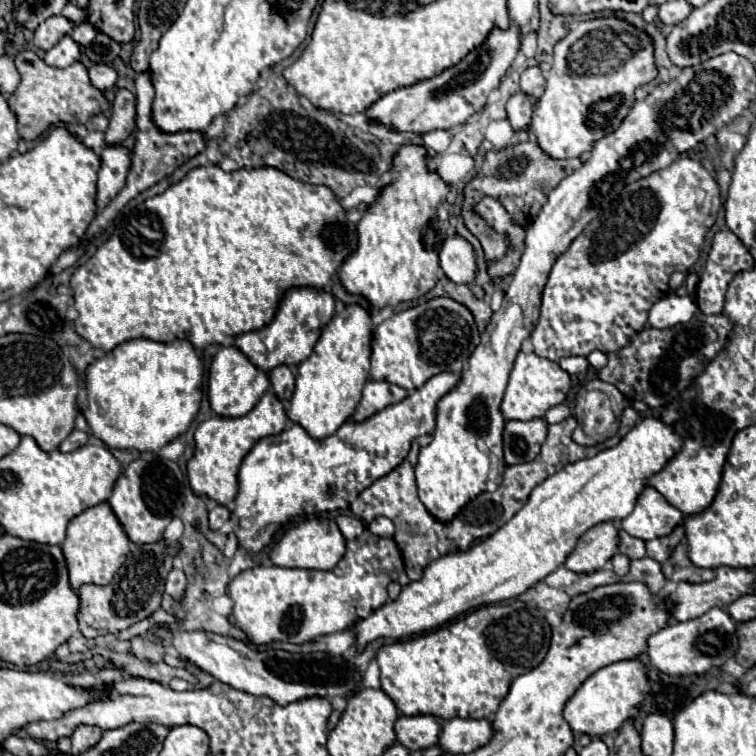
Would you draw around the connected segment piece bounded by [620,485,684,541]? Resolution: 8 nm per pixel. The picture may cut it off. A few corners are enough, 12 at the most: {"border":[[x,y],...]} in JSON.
{"border":[[646,485],[620,521],[632,537],[672,533],[684,515]]}

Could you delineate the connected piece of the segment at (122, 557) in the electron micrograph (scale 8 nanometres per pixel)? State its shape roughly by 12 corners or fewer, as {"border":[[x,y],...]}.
{"border":[[108,503],[68,523],[70,585],[110,583],[130,539]]}

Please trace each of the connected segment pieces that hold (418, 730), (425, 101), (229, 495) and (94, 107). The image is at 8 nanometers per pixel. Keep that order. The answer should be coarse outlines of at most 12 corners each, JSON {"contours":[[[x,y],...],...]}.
{"contours":[[[400,715],[396,741],[410,751],[438,741],[440,721],[432,715]],[[492,29],[458,65],[380,97],[398,131],[452,129],[486,105],[520,51]],[[266,391],[242,417],[214,415],[194,433],[194,493],[230,507],[242,459],[282,433],[282,401]],[[16,55],[8,97],[24,141],[108,109],[82,63]]]}

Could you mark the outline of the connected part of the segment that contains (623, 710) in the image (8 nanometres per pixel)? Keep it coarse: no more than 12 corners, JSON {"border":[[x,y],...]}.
{"border":[[640,661],[592,673],[566,701],[574,733],[614,733],[648,689]]}

